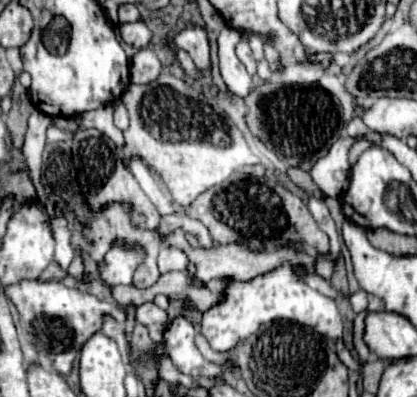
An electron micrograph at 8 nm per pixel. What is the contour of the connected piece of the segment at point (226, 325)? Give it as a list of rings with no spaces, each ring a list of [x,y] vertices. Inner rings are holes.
[[[282,263],[274,271],[258,275],[250,281],[228,281],[222,301],[204,311],[202,315],[202,335],[208,339],[214,351],[230,351],[240,341],[254,335],[260,325],[274,319],[288,319],[300,325],[312,327],[328,341],[336,343],[342,339],[342,317],[338,313],[336,301],[320,295],[304,283],[306,271],[296,269],[292,263]]]

